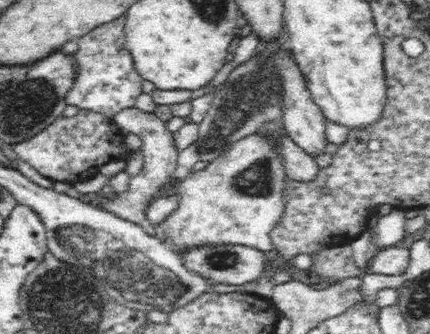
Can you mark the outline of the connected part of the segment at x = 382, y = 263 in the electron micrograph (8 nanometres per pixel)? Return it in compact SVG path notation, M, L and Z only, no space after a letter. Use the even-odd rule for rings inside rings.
M400 244L380 249L373 259L370 259L365 272L383 274L388 276L405 273L410 264L410 249Z

